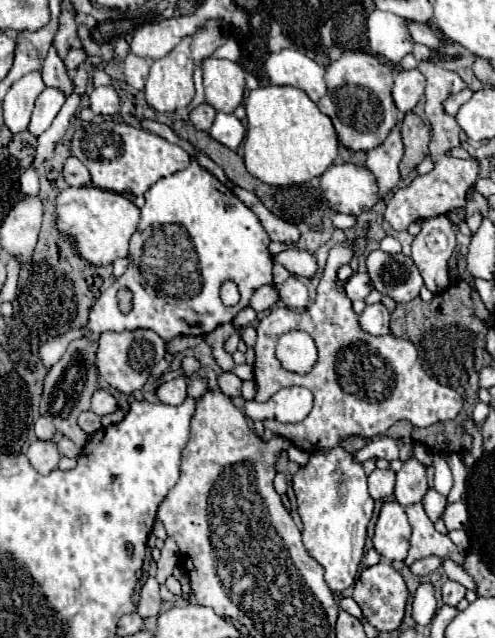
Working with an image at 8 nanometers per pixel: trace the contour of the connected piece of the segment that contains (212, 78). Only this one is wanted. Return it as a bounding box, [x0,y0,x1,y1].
[202,57,244,113]

